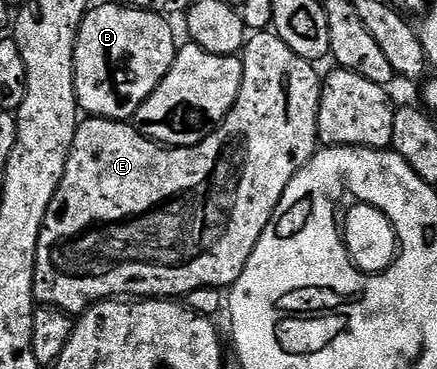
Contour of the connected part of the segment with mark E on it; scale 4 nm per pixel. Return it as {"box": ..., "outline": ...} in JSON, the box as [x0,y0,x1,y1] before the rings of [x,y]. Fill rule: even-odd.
{"box":[35,31,323,314],"outline":[[[256,31],[243,45],[241,53],[243,62],[243,81],[241,82],[241,90],[237,94],[237,102],[233,106],[233,110],[229,110],[229,114],[221,122],[221,126],[213,134],[209,134],[200,144],[194,144],[191,148],[173,148],[157,144],[148,136],[143,135],[134,123],[124,122],[122,120],[100,120],[98,118],[87,118],[80,123],[75,137],[73,138],[73,146],[71,153],[67,159],[65,166],[65,174],[61,178],[61,182],[57,186],[57,194],[53,198],[53,202],[49,206],[49,210],[45,214],[45,222],[41,226],[41,234],[39,235],[39,245],[37,246],[37,254],[35,255],[35,303],[39,306],[48,308],[60,308],[62,312],[68,314],[82,314],[91,307],[92,304],[98,304],[100,300],[114,300],[116,298],[187,298],[190,292],[199,292],[202,288],[223,288],[230,289],[231,285],[237,282],[237,278],[241,278],[241,274],[245,270],[245,266],[249,262],[249,258],[253,254],[253,250],[257,246],[257,242],[261,238],[261,234],[265,230],[265,226],[269,226],[269,222],[273,218],[273,214],[277,210],[277,206],[281,202],[281,194],[285,194],[285,186],[289,186],[289,182],[296,174],[310,162],[312,156],[317,151],[319,144],[319,99],[323,93],[321,87],[321,76],[315,73],[316,65],[310,60],[301,58],[293,50],[289,50],[286,42],[276,36],[274,31]]]}

